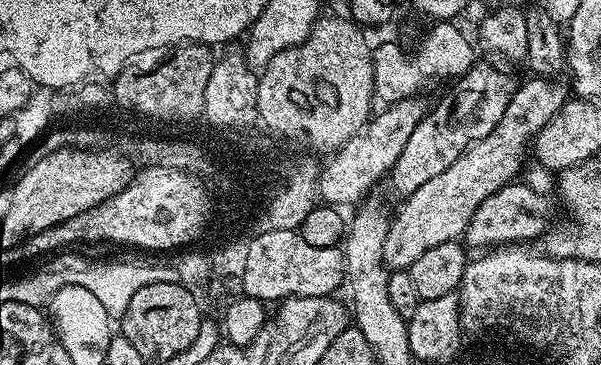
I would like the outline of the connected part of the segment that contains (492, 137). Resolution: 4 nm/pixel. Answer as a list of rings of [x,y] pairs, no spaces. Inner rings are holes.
[[[529,77],[525,86],[517,85],[512,92],[510,104],[506,104],[506,112],[502,112],[502,120],[482,140],[478,140],[446,172],[434,176],[418,188],[408,198],[399,204],[400,211],[396,218],[391,219],[386,234],[386,244],[382,248],[383,265],[389,271],[407,270],[426,252],[437,244],[455,242],[467,231],[468,224],[474,212],[494,192],[503,186],[509,185],[512,178],[520,170],[524,162],[524,149],[529,149],[530,143],[535,139],[546,124],[564,107],[566,95],[564,86],[558,80],[549,80],[547,77]]]

